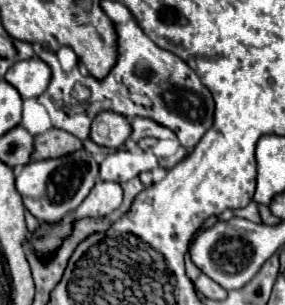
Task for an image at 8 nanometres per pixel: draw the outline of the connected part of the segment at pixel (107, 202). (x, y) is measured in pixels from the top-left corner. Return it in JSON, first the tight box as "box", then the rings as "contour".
{"box":[70,181,122,219],"contour":[[[98,181],[98,185],[94,185],[86,201],[82,201],[82,205],[74,213],[70,213],[70,217],[72,219],[74,217],[104,217],[112,213],[114,209],[118,209],[120,203],[122,203],[122,187],[118,183]]]}

